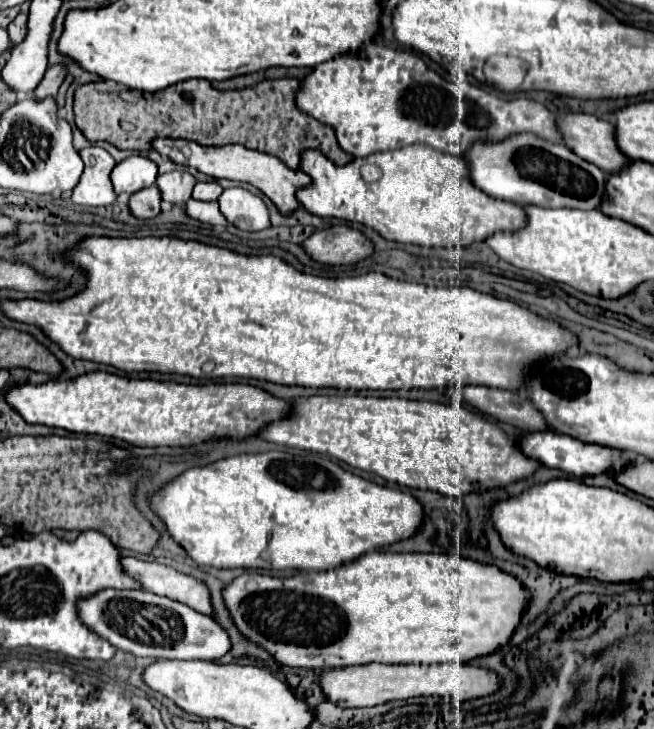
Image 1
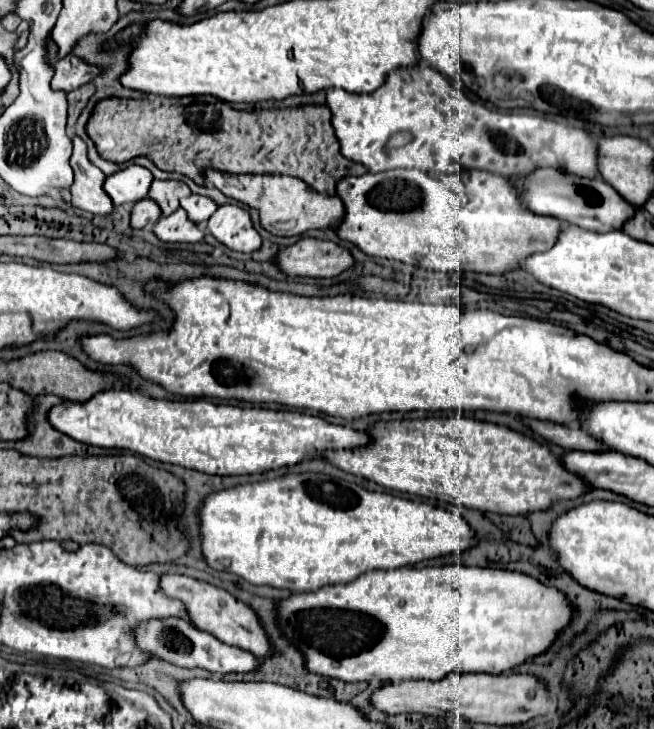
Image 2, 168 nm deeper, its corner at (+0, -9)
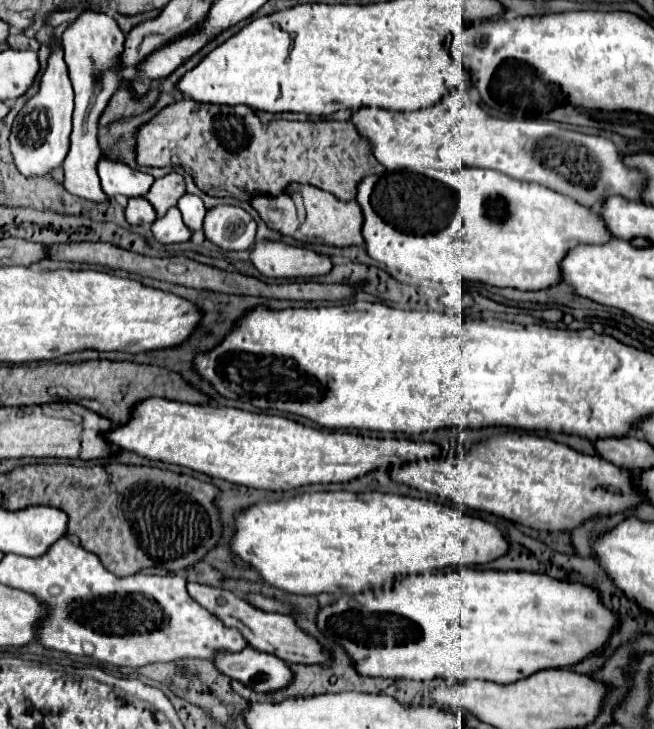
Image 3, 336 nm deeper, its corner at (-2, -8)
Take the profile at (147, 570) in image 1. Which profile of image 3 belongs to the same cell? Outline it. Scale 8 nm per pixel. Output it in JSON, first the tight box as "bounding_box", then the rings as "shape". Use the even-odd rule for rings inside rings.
{"bounding_box":[188,583,330,665],"shape":[[[188,583],[188,593],[204,609],[208,609],[216,617],[220,617],[220,621],[224,621],[224,625],[240,629],[240,633],[246,637],[246,641],[252,647],[256,647],[258,651],[272,653],[272,655],[284,659],[286,663],[306,663],[306,665],[326,665],[326,663],[330,663],[330,651],[326,651],[314,637],[310,637],[306,631],[302,631],[290,615],[264,613],[264,611],[252,607],[242,597],[234,595],[232,591],[210,587],[210,585]]]}

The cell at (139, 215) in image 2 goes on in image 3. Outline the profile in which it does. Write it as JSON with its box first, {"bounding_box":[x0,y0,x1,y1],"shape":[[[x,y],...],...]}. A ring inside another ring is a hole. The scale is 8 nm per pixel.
{"bounding_box":[126,197,156,225],"shape":[[[144,197],[128,199],[128,207],[126,207],[126,221],[128,221],[130,225],[152,223],[154,219],[156,219],[154,207],[152,207]]]}

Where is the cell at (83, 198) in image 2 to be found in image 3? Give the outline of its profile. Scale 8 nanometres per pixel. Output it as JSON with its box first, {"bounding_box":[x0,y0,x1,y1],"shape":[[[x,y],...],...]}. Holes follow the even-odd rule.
{"bounding_box":[62,9,124,203],"shape":[[[86,9],[68,27],[68,31],[62,37],[62,43],[64,43],[64,61],[68,65],[68,77],[74,89],[74,115],[72,115],[74,129],[70,135],[70,151],[62,165],[64,187],[82,199],[96,203],[106,201],[106,195],[100,187],[96,173],[96,163],[102,153],[98,145],[98,121],[124,79],[122,77],[124,65],[120,63],[120,55],[124,53],[124,33],[116,25],[116,21],[106,13]]]}

